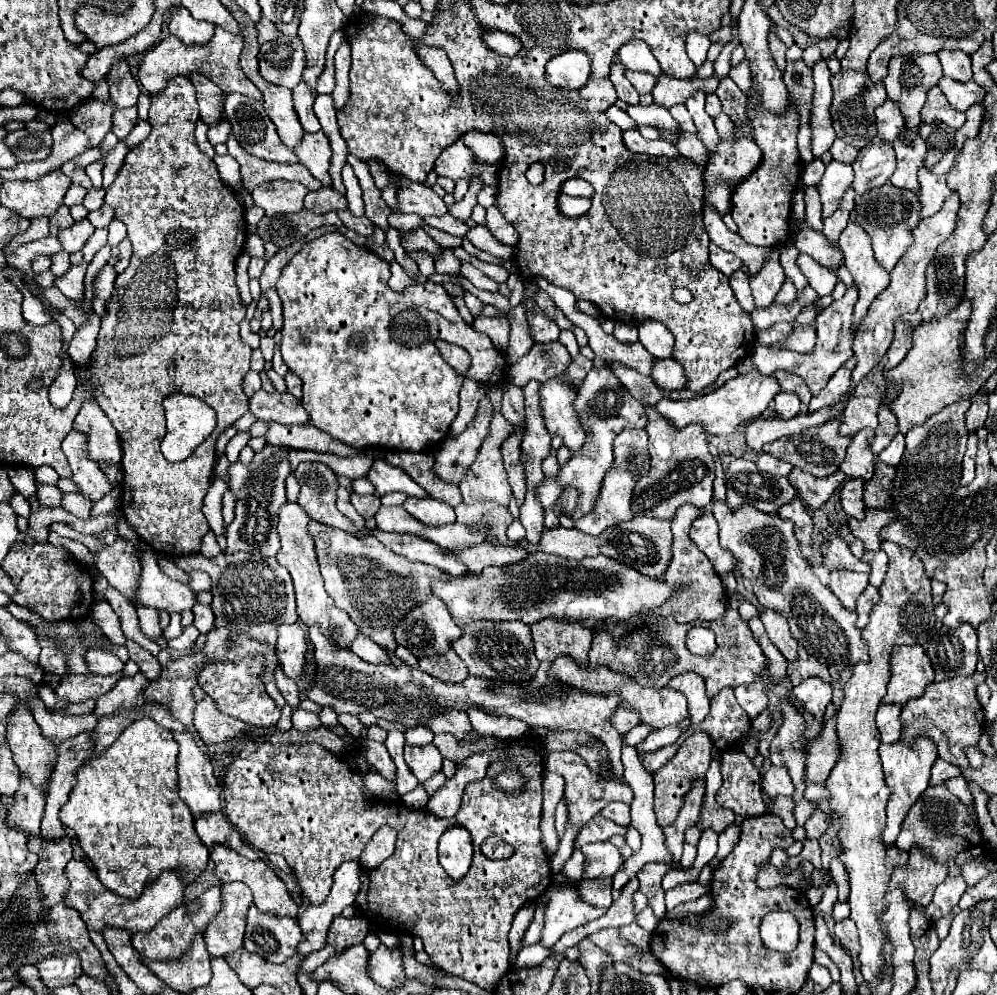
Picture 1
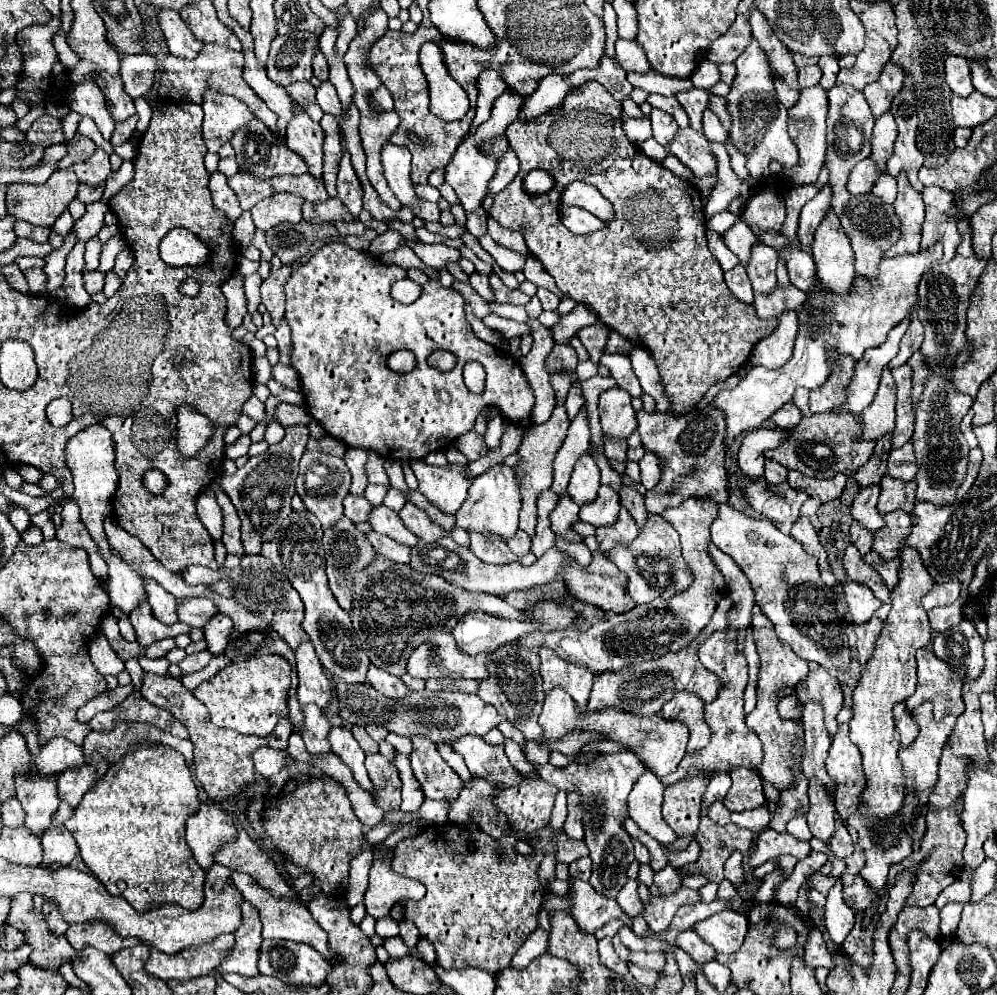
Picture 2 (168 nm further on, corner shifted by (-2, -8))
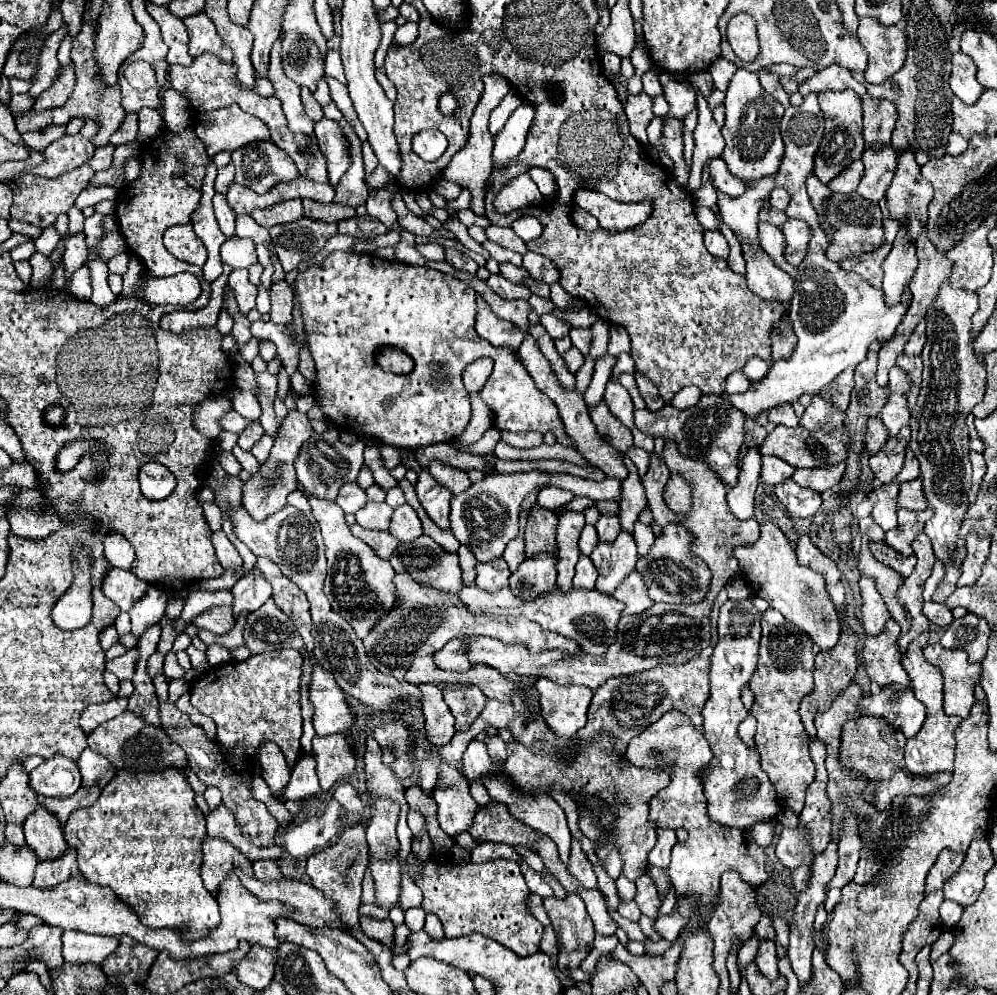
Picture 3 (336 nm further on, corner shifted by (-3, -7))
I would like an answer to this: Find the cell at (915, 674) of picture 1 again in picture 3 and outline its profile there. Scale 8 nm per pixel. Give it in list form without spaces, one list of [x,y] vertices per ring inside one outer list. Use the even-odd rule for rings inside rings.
[[[939,642],[927,644],[923,648],[923,656],[929,664],[933,664],[943,674],[943,694],[945,694],[945,714],[957,714],[967,718],[971,712],[973,700],[973,684],[981,674],[979,664],[971,664],[961,650],[945,650]]]

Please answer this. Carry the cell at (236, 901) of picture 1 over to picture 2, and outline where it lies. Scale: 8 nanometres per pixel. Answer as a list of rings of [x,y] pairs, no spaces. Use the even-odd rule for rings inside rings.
[[[244,901],[242,903],[242,925],[234,933],[236,947],[230,953],[230,957],[226,957],[220,971],[238,973],[244,977],[260,975],[258,971],[258,955],[260,955],[260,945],[262,945],[260,933],[262,933],[262,925],[260,925],[258,913],[248,901]]]

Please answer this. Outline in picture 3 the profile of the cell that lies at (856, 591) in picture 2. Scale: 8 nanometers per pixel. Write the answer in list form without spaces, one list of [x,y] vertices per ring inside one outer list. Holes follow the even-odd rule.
[[[861,578],[859,588],[861,588],[861,598],[863,598],[863,606],[861,606],[863,628],[867,634],[877,636],[877,632],[881,632],[881,624],[885,624],[885,620],[889,620],[891,616],[885,608],[881,594],[877,592],[873,584],[873,578]]]

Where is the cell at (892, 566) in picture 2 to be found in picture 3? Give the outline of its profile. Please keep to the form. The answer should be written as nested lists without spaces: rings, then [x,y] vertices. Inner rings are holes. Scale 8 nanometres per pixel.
[[[871,542],[869,548],[871,548],[871,554],[877,556],[879,562],[883,562],[889,568],[893,568],[895,572],[901,572],[903,578],[907,578],[913,572],[913,566],[917,562],[915,556],[905,558],[899,552],[893,552],[893,548],[889,548],[885,542]]]

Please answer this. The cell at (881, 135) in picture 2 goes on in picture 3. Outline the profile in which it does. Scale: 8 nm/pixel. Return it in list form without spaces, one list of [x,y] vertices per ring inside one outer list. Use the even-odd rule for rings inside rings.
[[[877,142],[861,156],[861,160],[865,164],[865,174],[857,192],[877,204],[885,196],[885,190],[893,178],[897,166],[897,150],[893,144]]]

